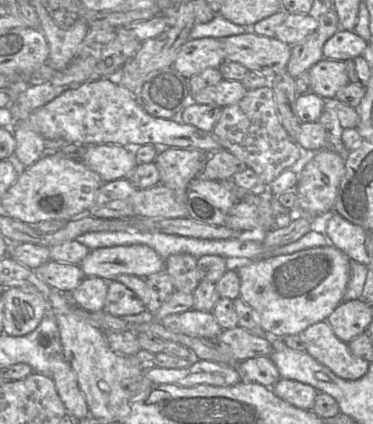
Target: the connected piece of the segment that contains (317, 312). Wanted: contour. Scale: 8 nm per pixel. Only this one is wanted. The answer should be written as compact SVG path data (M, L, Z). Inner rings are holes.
M328 244L292 254L240 262L236 268L240 279L239 297L248 304L256 322L269 337L300 334L307 327L325 321L343 302L350 278L350 259Z

